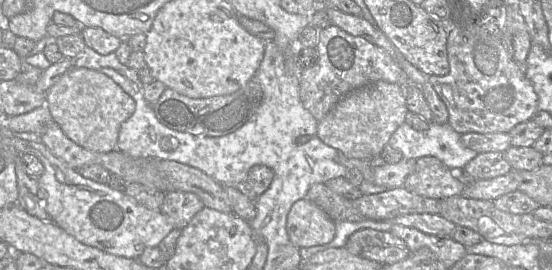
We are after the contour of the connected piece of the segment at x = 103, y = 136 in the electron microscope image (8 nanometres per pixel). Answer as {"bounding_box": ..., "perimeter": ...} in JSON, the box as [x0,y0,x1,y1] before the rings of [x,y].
{"bounding_box":[46,67,136,153],"perimeter":[[[73,67],[46,93],[46,103],[55,123],[77,145],[100,153],[114,151],[121,125],[136,110],[136,102],[102,72]]]}

